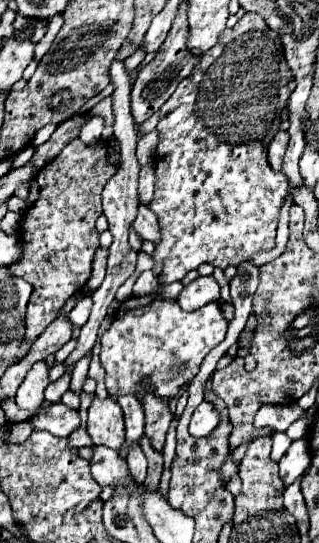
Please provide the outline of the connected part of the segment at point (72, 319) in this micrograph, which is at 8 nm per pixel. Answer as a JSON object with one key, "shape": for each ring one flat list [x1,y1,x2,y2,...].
{"shape":[[84,296,78,304,76,304,76,308,68,314,68,322,72,324,72,326,84,326,86,324,86,320,88,320,88,316,90,316,90,306,92,306,92,300,90,300,90,296]]}

